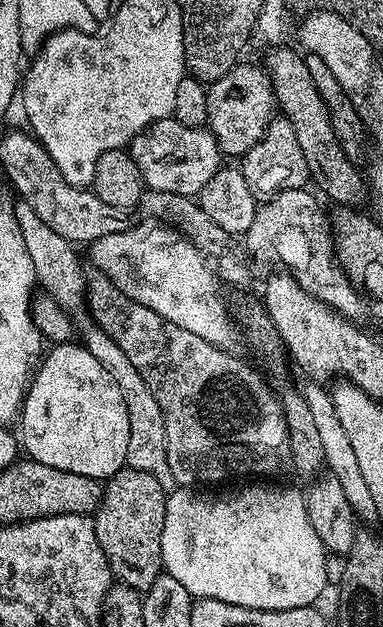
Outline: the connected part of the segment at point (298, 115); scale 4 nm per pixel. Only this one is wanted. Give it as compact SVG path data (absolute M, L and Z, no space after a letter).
M276 46L271 49L272 52L268 56L268 64L266 63L266 71L269 76L272 77L272 92L276 95L276 102L281 112L283 119L286 119L290 122L290 126L294 126L294 134L298 138L298 147L302 150L302 155L306 157L306 166L308 167L308 174L311 180L311 183L314 185L321 193L322 191L325 192L326 195L329 196L330 199L333 200L333 205L336 206L360 206L360 203L365 203L366 200L366 180L365 177L362 175L362 172L359 172L357 165L346 158L346 154L342 150L342 146L340 145L340 140L334 134L334 126L332 125L332 119L330 118L330 114L328 113L328 107L326 106L326 102L322 102L322 94L318 94L318 86L314 86L314 78L310 78L310 70L308 69L308 62L307 59L295 47L292 48L284 48L285 46Z

